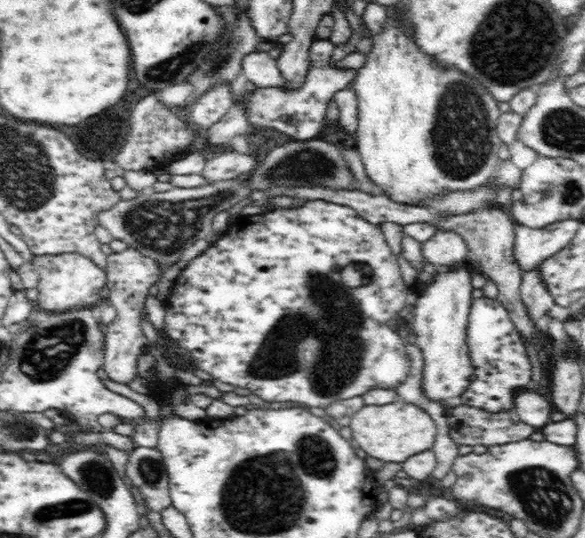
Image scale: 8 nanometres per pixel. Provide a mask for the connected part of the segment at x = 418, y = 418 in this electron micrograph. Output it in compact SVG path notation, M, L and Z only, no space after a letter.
M400 400L382 406L365 404L348 421L355 443L367 455L387 463L403 463L411 455L431 449L438 432L435 420L422 408Z

